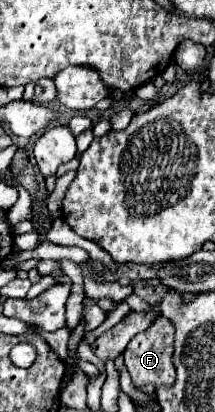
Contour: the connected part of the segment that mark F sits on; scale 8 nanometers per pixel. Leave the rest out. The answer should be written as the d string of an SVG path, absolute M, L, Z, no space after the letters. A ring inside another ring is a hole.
M159 315L151 327L147 327L141 335L135 335L127 349L125 349L125 367L131 375L131 381L135 387L145 387L145 385L153 385L153 387L163 387L163 385L173 385L175 379L175 367L173 367L173 339L175 339L175 331L173 331L173 323L169 323L169 319L165 319L163 315Z

